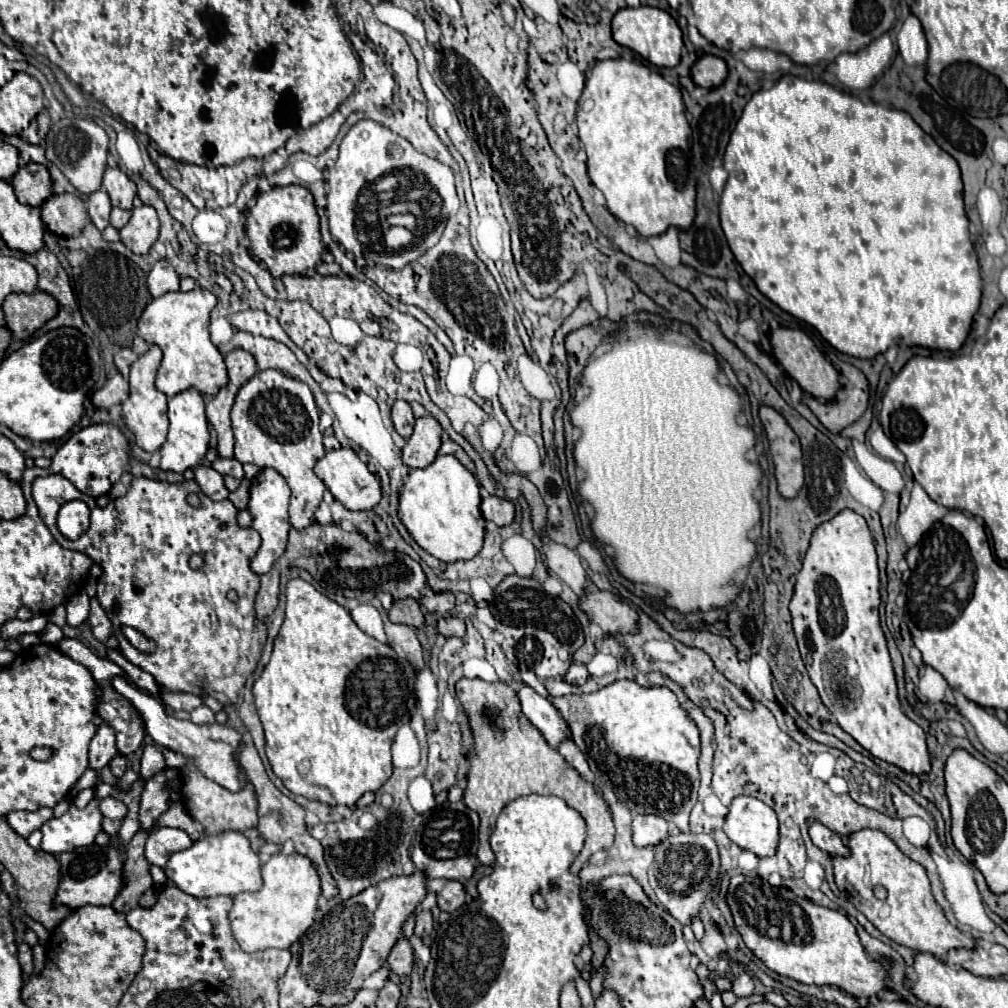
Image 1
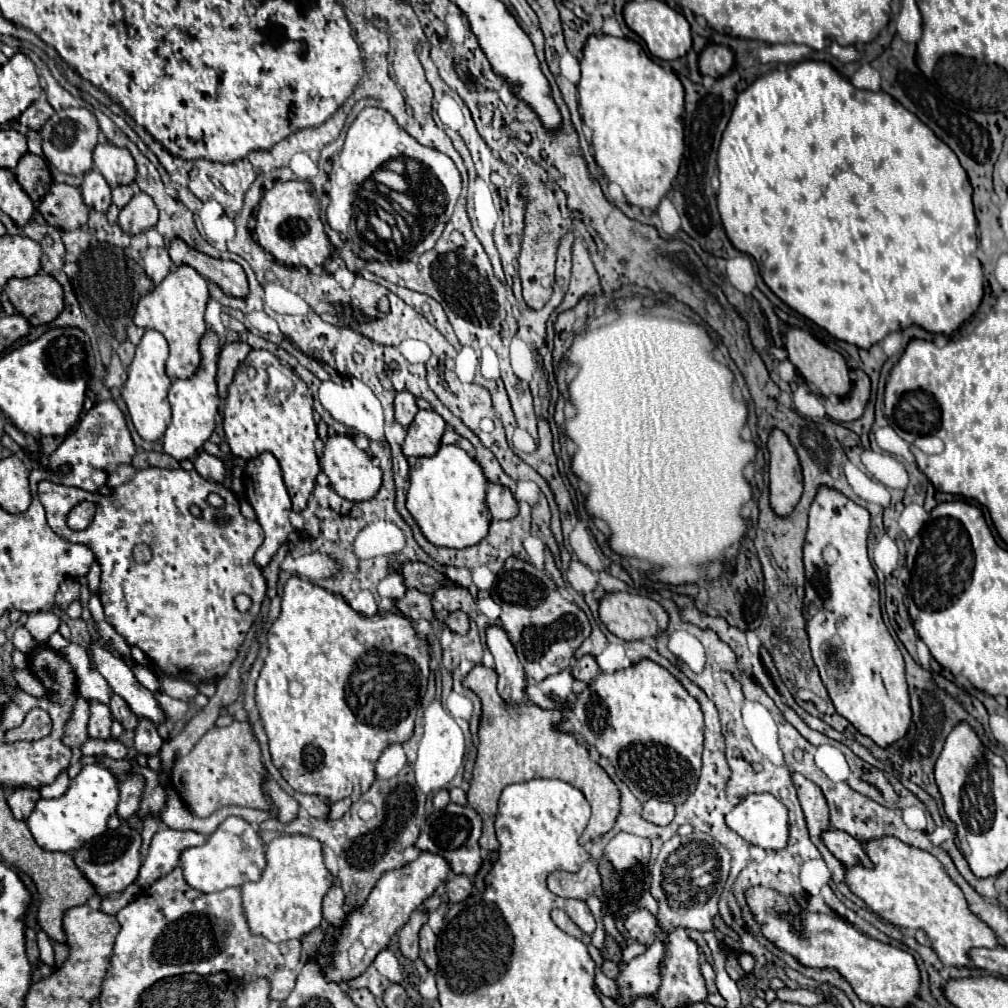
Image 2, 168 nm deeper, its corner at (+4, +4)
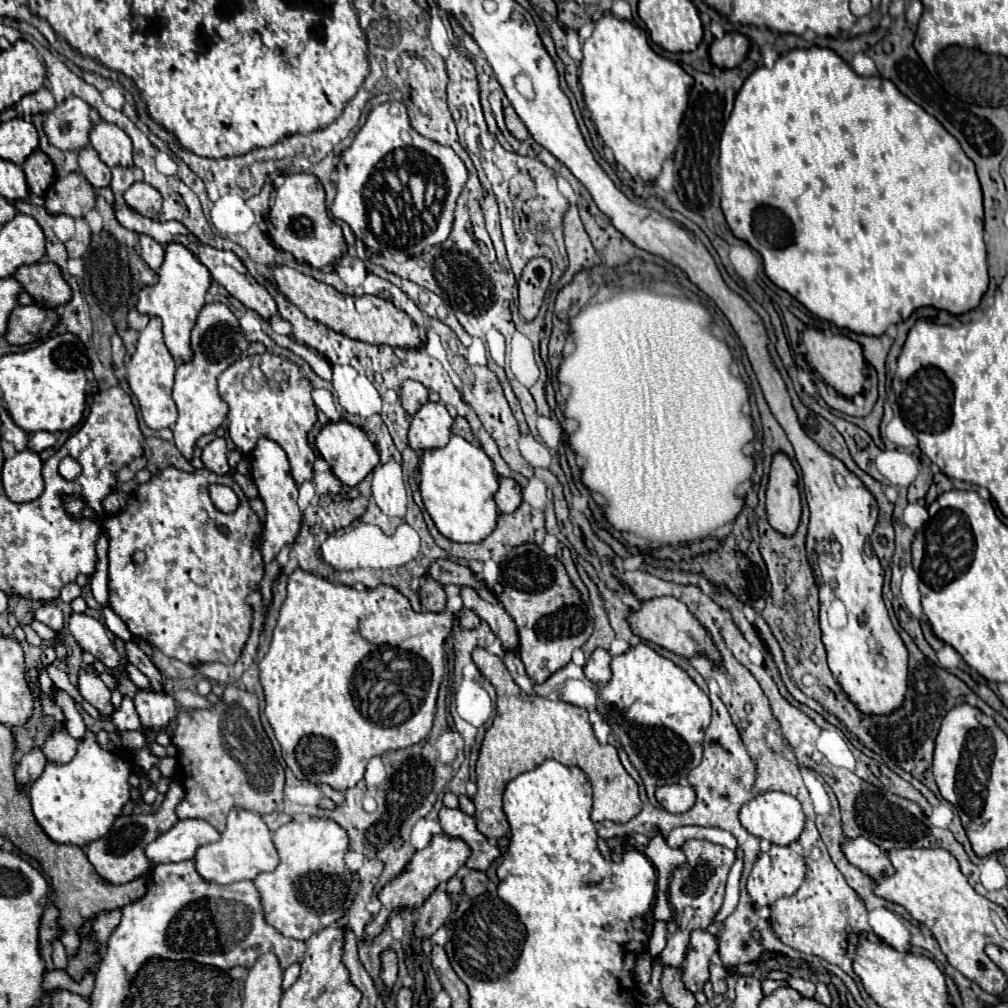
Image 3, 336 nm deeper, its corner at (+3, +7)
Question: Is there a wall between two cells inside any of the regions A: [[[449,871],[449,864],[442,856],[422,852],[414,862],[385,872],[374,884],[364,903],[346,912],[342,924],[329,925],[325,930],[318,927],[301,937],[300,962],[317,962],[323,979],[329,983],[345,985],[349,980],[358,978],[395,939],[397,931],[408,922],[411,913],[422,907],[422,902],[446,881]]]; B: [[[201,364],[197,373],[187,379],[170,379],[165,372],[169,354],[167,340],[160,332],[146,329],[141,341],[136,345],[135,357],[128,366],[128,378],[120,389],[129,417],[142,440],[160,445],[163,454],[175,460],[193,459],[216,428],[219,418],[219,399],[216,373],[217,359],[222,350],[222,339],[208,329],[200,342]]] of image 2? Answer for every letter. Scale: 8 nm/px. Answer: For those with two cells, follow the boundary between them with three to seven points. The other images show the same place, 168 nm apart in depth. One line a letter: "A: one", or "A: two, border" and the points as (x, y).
A: one
B: two, border (173, 380), (167, 392), (167, 401), (171, 415), (160, 442)

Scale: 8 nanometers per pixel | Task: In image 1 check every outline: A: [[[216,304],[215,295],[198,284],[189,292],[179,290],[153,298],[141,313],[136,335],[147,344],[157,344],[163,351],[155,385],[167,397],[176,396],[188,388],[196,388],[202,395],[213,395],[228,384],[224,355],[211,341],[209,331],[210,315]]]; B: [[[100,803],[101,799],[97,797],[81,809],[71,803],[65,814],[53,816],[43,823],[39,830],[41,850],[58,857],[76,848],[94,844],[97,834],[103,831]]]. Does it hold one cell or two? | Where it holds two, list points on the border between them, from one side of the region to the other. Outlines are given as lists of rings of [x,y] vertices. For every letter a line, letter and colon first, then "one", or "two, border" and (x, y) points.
A: one
B: one

